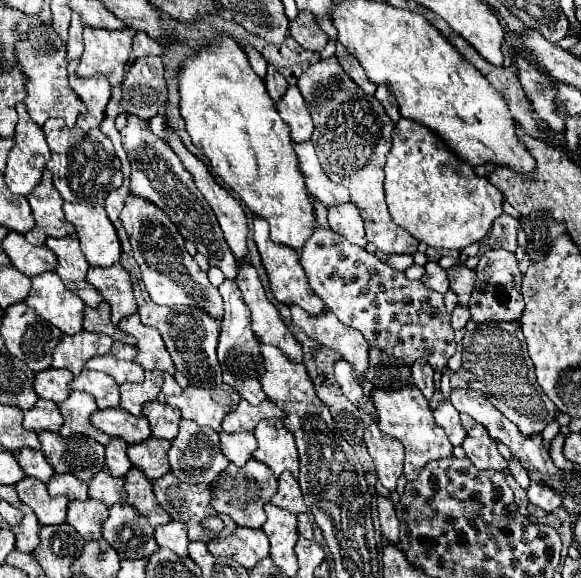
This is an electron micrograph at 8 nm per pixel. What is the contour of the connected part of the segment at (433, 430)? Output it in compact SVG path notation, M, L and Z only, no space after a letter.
M407 386L403 390L397 392L383 392L383 390L375 390L371 394L371 400L377 408L377 424L379 430L395 440L399 440L405 448L405 478L411 482L419 476L419 472L423 470L423 466L427 462L439 460L439 458L449 458L453 456L453 446L447 440L447 434L443 428L439 428L433 420L433 412L425 400L425 396L419 392L419 388L415 386Z

